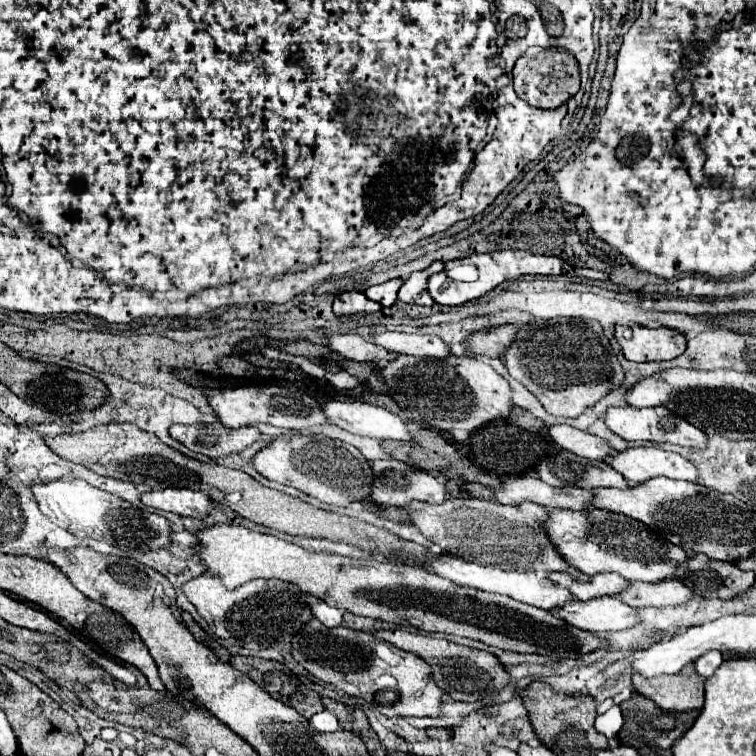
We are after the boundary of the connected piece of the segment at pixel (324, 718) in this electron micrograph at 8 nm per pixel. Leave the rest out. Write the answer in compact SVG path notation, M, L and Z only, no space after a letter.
M326 709L320 711L320 713L316 713L316 715L312 715L310 723L312 723L318 731L326 731L326 733L332 733L332 731L340 729L336 717L334 717L330 711L326 711Z

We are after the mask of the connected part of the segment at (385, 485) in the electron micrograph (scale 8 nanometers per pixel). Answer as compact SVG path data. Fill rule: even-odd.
M378 459L372 461L372 473L374 473L374 481L372 481L372 501L380 503L380 505L396 505L396 507L406 507L412 499L418 501L426 501L426 503L442 503L446 501L446 489L440 483L440 479L436 479L434 475L414 469L402 461L396 459Z

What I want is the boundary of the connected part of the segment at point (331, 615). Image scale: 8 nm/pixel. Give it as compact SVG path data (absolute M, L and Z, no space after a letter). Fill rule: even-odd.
M312 599L310 609L312 609L312 615L314 615L320 623L324 623L326 627L338 627L338 625L342 625L342 611L340 611L340 609L334 609L334 607L326 605L326 603L320 601L320 599Z

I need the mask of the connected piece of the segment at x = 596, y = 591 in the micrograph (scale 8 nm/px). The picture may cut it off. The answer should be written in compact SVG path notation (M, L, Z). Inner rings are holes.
M568 569L568 571L544 573L544 577L550 577L550 581L566 587L580 601L590 601L590 599L602 597L602 595L618 595L622 589L628 587L628 581L614 573L584 575L574 569Z

